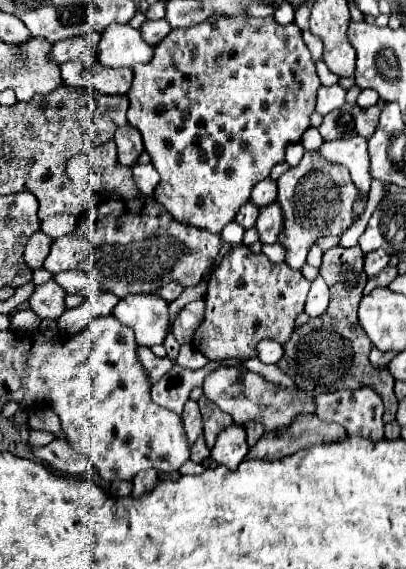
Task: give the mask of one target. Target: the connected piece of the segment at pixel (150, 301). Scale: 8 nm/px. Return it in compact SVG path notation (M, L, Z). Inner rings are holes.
M131 294L119 300L113 316L135 332L139 346L163 344L169 330L169 302L159 294Z

